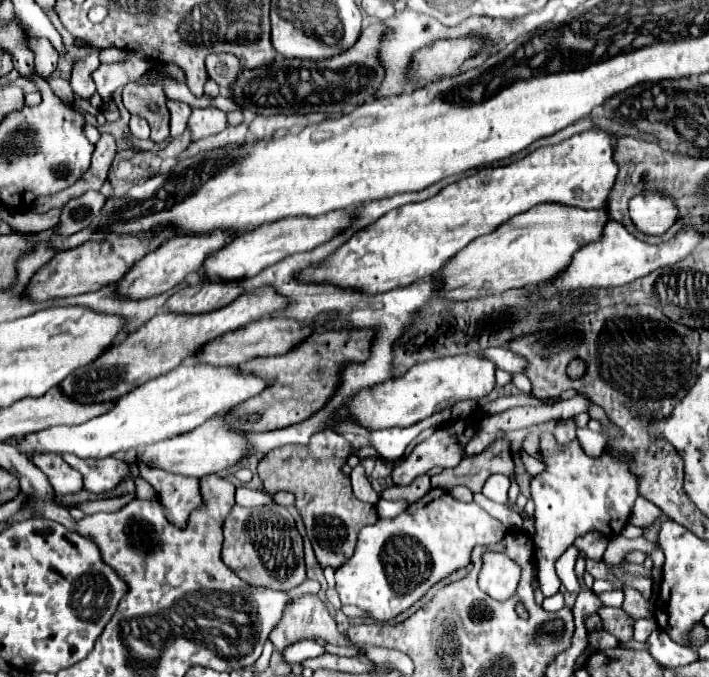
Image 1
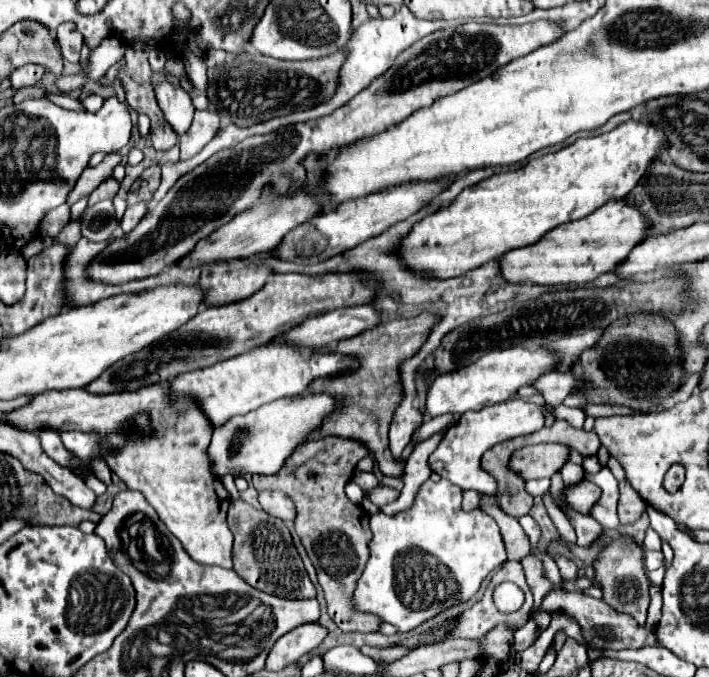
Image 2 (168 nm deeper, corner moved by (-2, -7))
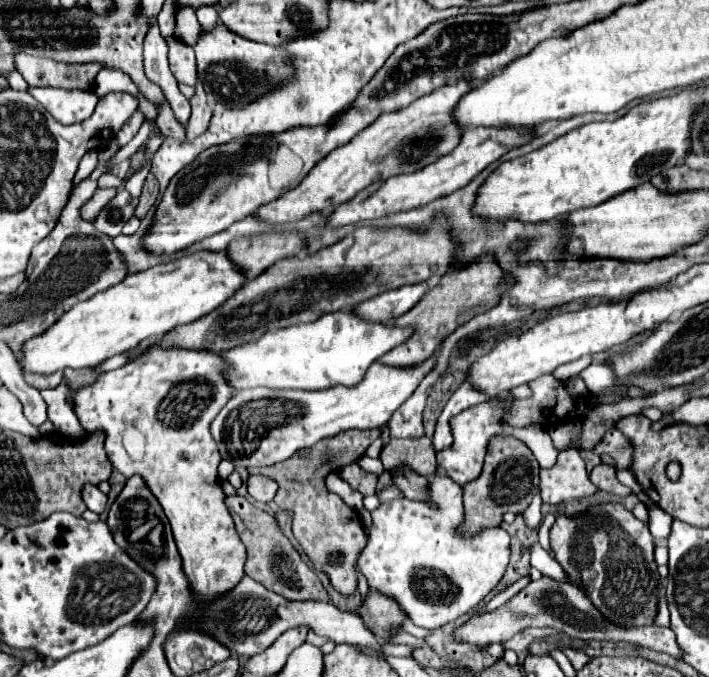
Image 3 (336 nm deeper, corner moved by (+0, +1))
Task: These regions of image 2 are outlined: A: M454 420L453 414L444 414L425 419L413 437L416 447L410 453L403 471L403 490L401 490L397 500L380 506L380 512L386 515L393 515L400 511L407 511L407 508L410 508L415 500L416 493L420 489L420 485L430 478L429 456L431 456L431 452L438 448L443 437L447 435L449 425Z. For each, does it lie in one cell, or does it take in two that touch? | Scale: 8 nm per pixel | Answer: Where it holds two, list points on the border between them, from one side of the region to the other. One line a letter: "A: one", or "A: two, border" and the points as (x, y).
A: two, border (448, 425), (432, 433), (416, 443)

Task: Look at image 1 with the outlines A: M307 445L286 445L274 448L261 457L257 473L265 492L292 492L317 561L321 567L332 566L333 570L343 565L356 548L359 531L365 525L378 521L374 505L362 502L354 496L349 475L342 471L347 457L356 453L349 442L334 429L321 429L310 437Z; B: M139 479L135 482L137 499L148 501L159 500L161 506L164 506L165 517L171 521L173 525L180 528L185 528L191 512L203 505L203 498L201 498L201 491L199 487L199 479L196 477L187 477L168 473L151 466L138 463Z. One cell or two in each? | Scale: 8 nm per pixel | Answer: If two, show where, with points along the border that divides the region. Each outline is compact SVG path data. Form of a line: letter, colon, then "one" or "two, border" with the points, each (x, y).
A: one
B: two, border (139, 479), (143, 478), (154, 489), (159, 499)

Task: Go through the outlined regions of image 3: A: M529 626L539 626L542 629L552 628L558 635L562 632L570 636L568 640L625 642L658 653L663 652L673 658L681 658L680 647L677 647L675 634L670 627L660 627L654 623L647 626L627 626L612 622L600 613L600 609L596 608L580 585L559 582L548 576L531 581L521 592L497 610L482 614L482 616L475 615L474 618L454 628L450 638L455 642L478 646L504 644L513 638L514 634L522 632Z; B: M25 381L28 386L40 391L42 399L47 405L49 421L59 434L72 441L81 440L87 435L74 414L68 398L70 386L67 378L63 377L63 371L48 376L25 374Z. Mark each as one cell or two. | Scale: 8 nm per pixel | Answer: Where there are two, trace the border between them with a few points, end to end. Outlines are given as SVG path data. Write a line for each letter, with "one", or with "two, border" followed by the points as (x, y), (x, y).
A: one
B: two, border (63, 377), (56, 387), (40, 391)

